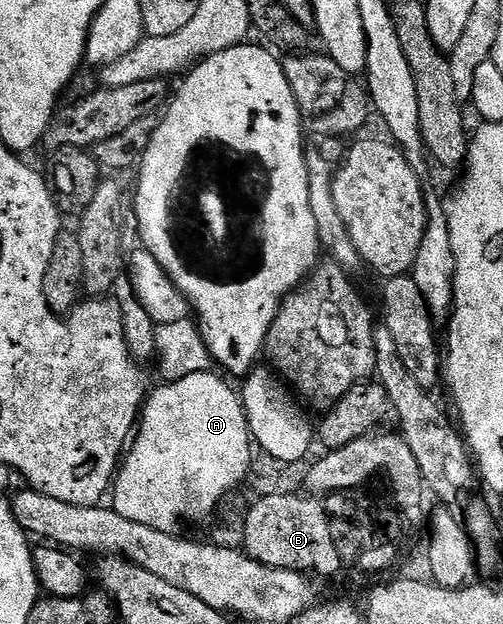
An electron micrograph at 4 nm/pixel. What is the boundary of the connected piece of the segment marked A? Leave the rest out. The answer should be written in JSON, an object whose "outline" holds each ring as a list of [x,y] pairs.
{"outline":[[[212,371],[163,383],[156,393],[154,390],[146,398],[130,446],[131,454],[129,449],[113,482],[113,508],[117,515],[125,515],[125,519],[133,519],[133,523],[153,527],[153,531],[179,535],[186,525],[209,516],[230,489],[237,488],[242,481],[244,483],[250,470],[253,438],[247,428],[247,415],[243,412],[240,394],[236,390],[234,393],[218,375],[218,372]]]}

